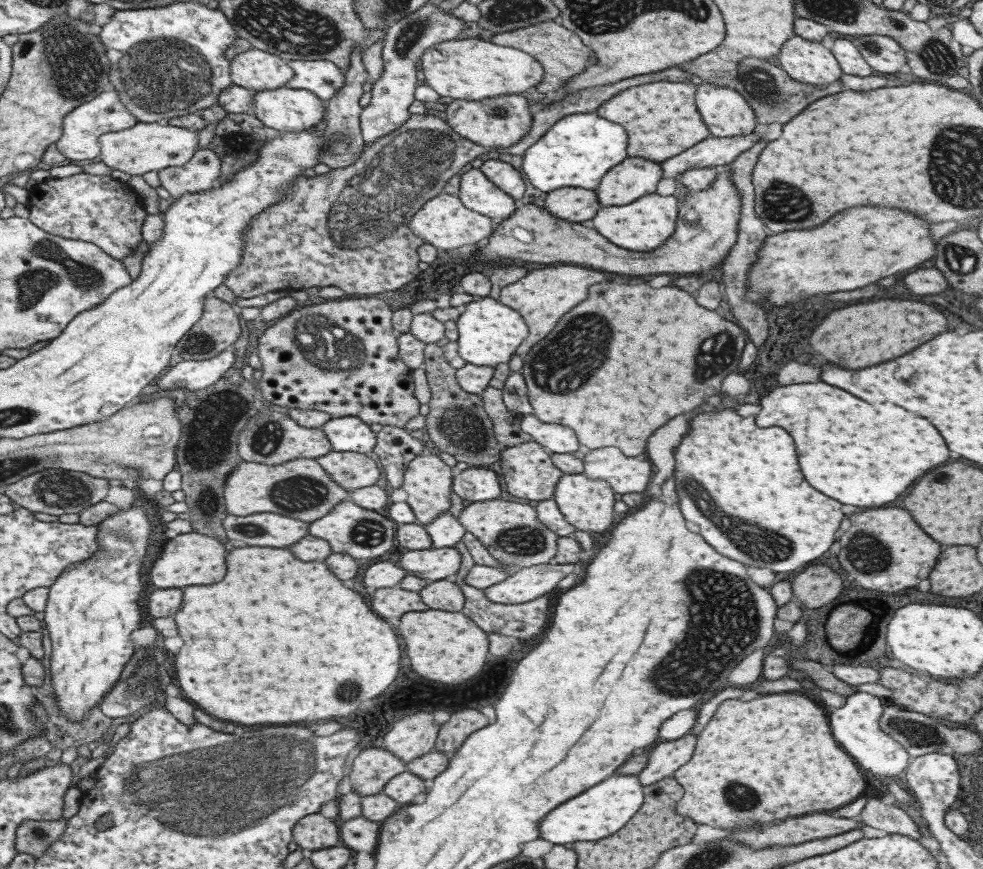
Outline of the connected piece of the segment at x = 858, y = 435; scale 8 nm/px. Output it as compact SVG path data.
M803 382L779 386L767 392L763 397L755 399L761 409L754 417L759 428L781 426L795 442L797 462L803 472L803 478L817 492L849 506L885 506L895 500L905 488L909 488L921 474L931 470L933 466L943 464L949 458L949 450L945 448L937 430L921 418L919 412L911 414L907 408L895 406L891 402L873 400L869 392L861 392L861 398L841 390L837 386L829 386L823 382Z

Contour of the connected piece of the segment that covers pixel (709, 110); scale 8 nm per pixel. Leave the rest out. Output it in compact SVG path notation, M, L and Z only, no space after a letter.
M701 80L694 85L695 108L711 136L737 137L753 131L756 118L749 103L735 89Z

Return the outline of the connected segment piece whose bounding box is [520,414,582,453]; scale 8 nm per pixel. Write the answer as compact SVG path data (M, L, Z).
M531 414L521 415L520 429L549 453L572 453L581 450L571 428L545 424Z

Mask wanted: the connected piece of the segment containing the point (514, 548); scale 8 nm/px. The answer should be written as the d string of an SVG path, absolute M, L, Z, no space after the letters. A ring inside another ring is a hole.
M498 498L466 502L456 518L464 531L471 533L487 549L489 555L502 565L513 565L520 569L536 564L552 563L557 550L558 536L539 523L536 510L527 504Z

